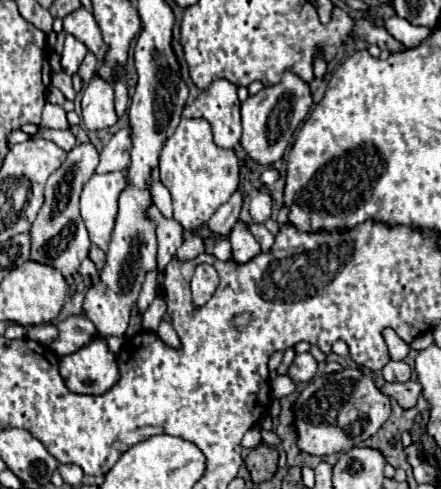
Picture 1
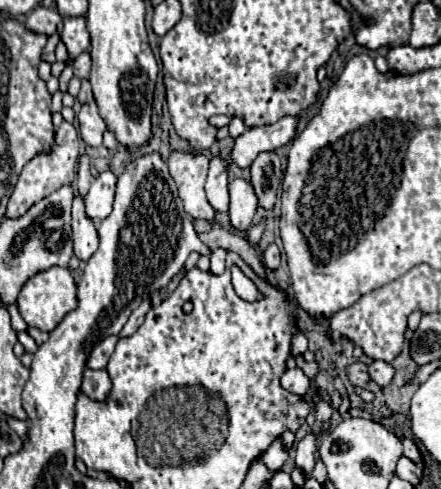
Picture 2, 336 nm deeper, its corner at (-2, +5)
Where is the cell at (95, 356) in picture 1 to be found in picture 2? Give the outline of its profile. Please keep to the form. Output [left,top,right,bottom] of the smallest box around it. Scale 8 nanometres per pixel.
[81,368,111,400]

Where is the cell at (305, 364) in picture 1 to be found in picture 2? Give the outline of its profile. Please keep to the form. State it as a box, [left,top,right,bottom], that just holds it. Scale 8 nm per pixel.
[281,368,311,396]

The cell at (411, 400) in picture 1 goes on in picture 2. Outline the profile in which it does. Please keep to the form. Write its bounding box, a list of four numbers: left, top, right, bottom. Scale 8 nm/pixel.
[349,362,371,388]

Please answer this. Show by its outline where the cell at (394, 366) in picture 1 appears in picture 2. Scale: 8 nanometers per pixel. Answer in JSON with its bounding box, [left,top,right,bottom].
[369,360,395,386]

